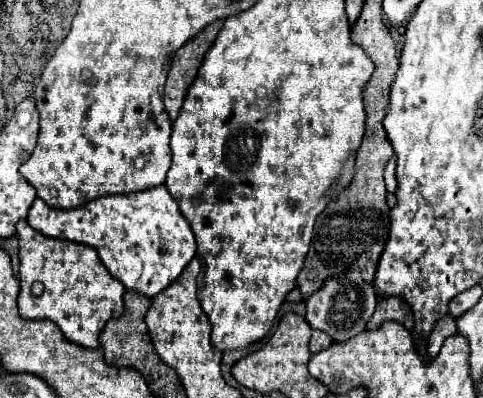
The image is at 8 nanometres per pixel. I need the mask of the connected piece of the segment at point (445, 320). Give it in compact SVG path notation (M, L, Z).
M447 315L441 318L432 330L427 346L428 355L435 358L446 338L457 332L456 319Z

